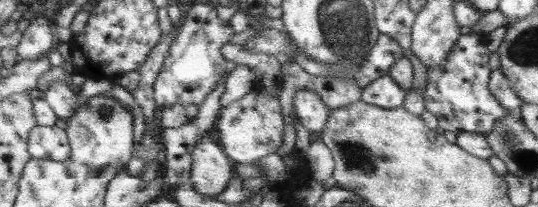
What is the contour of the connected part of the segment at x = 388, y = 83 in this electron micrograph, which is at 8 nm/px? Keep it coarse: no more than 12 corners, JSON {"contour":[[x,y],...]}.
{"contour":[[388,74],[362,90],[361,100],[402,107],[407,92]]}

